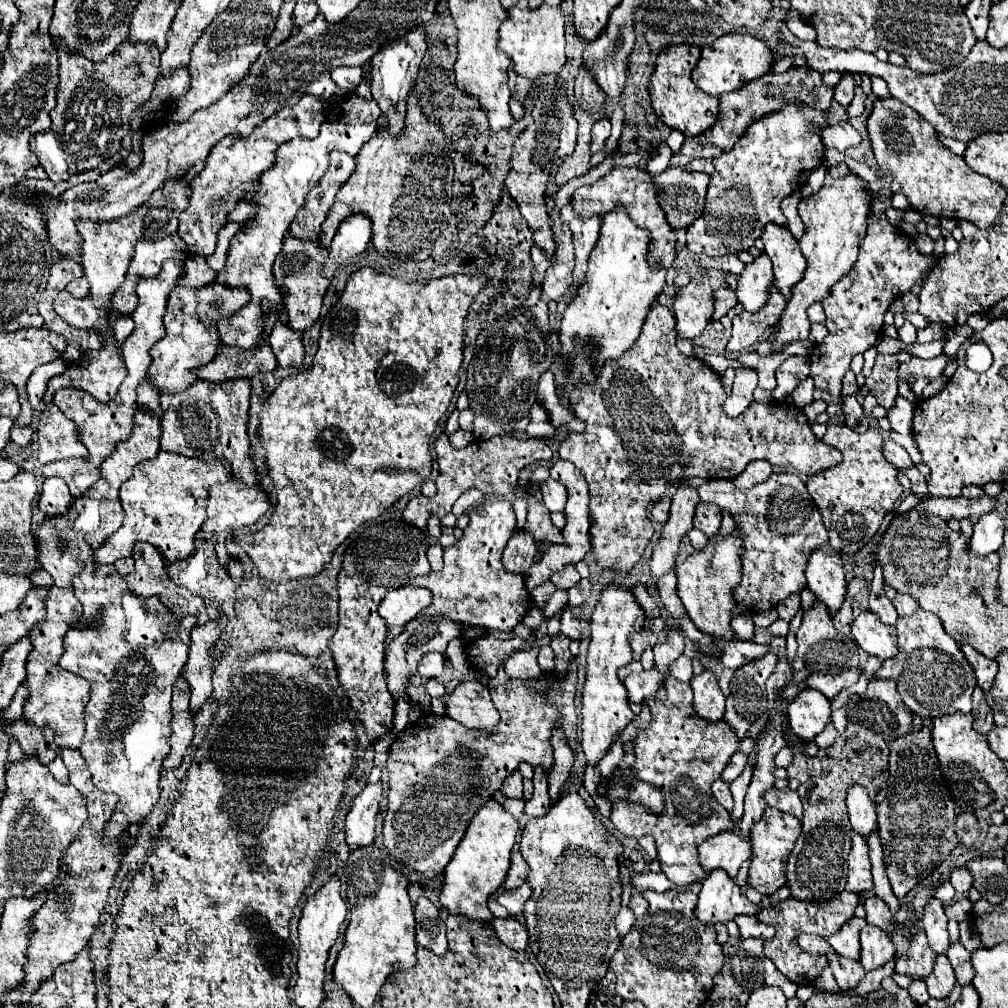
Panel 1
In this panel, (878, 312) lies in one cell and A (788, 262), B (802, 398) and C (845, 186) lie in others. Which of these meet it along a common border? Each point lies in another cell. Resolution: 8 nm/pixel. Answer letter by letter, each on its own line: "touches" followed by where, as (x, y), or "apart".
A: apart
B: touches (813, 381)
C: touches (854, 262)

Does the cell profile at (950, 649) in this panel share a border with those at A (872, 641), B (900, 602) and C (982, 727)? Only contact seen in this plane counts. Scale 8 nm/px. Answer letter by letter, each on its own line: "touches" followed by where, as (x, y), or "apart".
A: touches (896, 643)
B: touches (910, 614)
C: touches (972, 699)

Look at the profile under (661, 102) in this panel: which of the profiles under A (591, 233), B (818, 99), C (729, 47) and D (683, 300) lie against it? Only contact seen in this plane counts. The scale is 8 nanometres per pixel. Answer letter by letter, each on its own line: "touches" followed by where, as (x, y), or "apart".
A: apart
B: touches (717, 118)
C: touches (695, 83)
D: apart

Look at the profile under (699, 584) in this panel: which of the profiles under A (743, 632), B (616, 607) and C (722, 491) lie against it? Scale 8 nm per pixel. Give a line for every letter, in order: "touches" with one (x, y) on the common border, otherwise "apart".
A: touches (732, 628)
B: apart
C: touches (741, 565)

